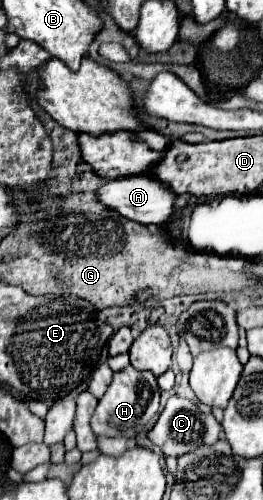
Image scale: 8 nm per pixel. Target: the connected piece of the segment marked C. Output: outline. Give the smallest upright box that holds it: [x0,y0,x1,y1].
[148,395,220,457]

